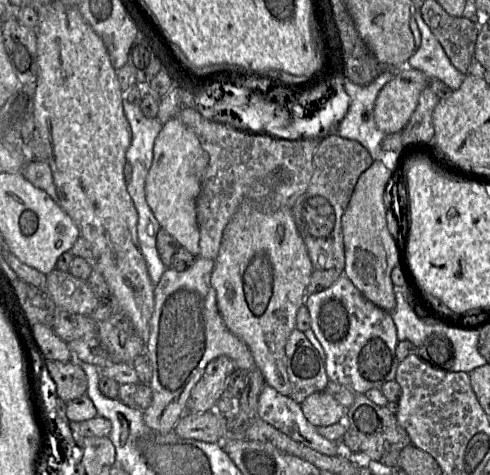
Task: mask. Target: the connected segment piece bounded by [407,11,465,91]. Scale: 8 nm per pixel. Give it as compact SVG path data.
M416 11L414 17L421 33L421 45L408 59L408 65L424 72L429 78L443 81L453 91L457 90L465 75L453 66L443 47L424 22L420 11Z

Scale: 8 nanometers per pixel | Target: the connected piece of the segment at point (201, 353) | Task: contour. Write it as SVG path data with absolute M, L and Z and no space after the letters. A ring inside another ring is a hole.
M198 256L184 271L166 268L154 288L154 311L145 346L152 365L149 383L152 403L143 410L143 420L160 433L173 431L188 411L191 392L210 361L224 355L232 359L236 369L251 372L257 368L249 347L230 332L218 310L216 291L211 285L214 263L212 259Z

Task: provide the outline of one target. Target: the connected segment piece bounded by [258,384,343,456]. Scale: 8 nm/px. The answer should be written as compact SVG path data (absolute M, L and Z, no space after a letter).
M267 384L259 396L258 415L294 441L320 453L328 456L343 453L341 442L332 442L322 437L317 431L318 427L304 416L299 403Z

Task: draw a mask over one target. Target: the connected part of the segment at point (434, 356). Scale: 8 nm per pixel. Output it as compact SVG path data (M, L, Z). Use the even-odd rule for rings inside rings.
M439 333L430 335L417 348L417 355L422 362L440 371L449 371L454 362L454 349L450 340Z

